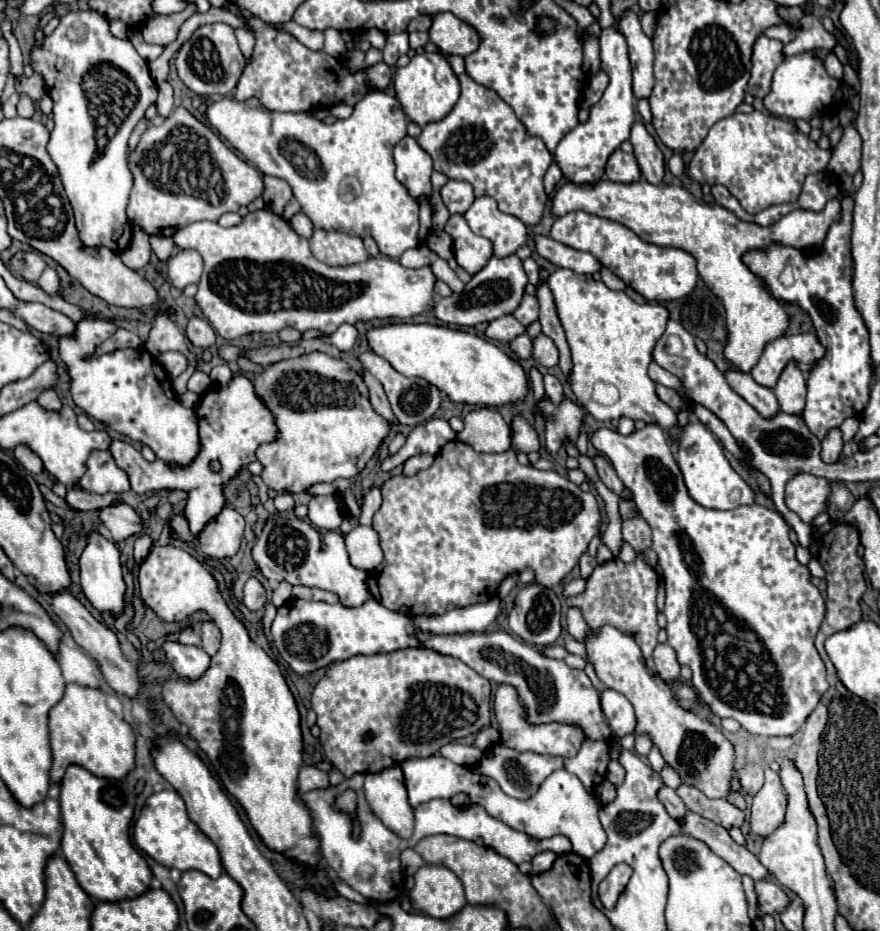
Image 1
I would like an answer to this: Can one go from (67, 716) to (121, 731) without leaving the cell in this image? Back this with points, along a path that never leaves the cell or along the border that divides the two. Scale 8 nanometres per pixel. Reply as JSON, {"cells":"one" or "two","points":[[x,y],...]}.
{"cells":"one","points":[[83,731],[116,739]]}

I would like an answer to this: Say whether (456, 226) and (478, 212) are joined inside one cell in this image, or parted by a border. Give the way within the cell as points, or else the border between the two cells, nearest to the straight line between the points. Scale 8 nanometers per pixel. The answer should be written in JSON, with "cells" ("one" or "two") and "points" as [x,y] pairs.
{"cells":"two","points":[[463,215],[467,224],[469,224],[469,228],[475,234],[480,234],[489,239],[490,243],[493,243],[494,255]]}

